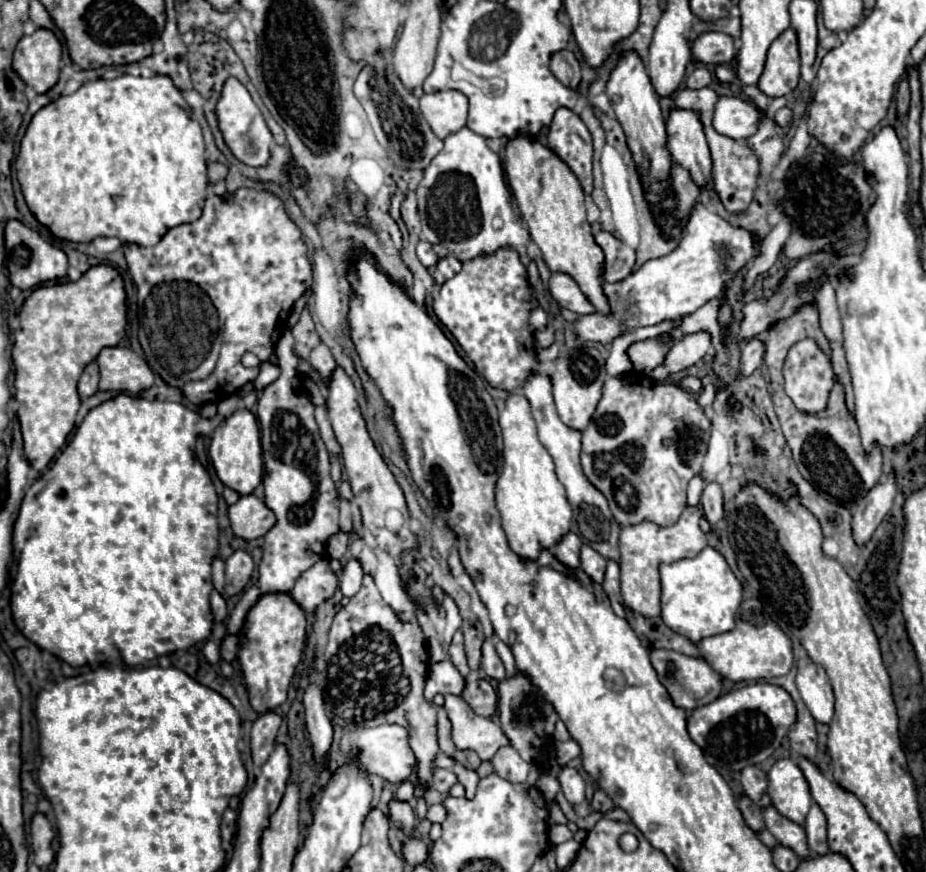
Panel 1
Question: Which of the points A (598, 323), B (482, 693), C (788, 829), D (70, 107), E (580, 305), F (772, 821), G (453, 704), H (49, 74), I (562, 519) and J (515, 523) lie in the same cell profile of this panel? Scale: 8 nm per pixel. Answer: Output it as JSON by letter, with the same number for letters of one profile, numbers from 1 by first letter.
{"A":1,"B":2,"C":3,"D":4,"E":5,"F":3,"G":6,"H":7,"I":8,"J":8}

